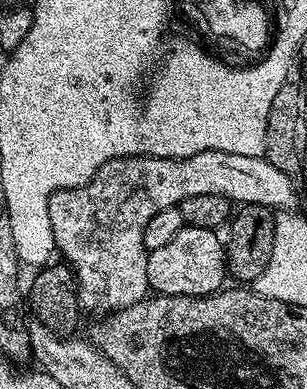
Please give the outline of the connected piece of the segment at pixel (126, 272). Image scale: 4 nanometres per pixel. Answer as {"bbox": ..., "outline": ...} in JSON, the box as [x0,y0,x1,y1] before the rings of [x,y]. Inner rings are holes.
{"bbox":[47,150,269,314],"outline":[[[209,150],[181,160],[166,160],[160,156],[126,156],[120,160],[105,162],[105,166],[98,168],[93,178],[80,188],[66,188],[54,192],[47,203],[49,226],[53,230],[57,252],[64,256],[60,257],[75,274],[82,311],[110,314],[133,306],[148,295],[148,251],[143,244],[143,234],[153,214],[178,208],[186,199],[198,195],[220,195],[235,206],[267,204],[267,172],[269,173],[269,165],[266,155],[246,156]]]}

